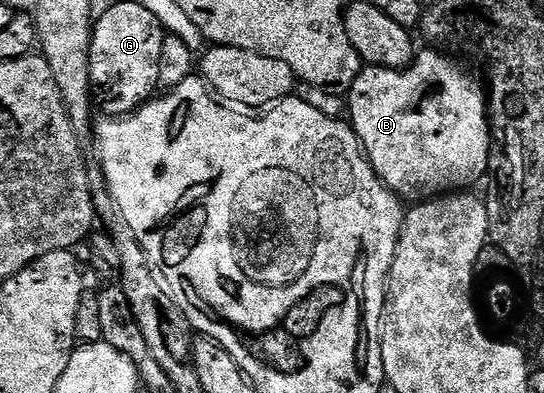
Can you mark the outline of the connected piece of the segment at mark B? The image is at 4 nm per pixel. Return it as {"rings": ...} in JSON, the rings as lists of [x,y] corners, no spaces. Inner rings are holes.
{"rings":[[[420,51],[407,68],[364,67],[349,85],[349,92],[345,98],[349,123],[376,176],[392,193],[400,197],[438,198],[470,189],[470,184],[488,175],[493,151],[488,97],[475,89],[470,71],[445,53]]]}

